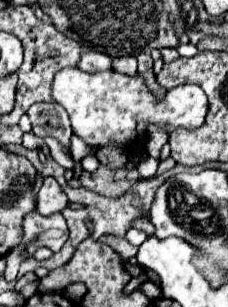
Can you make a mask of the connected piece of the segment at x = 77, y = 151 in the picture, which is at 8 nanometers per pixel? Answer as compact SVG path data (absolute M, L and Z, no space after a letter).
M73 135L70 142L71 156L75 161L77 167L74 172L74 178L79 179L82 175L83 170L78 170L80 167L81 159L87 155L95 155L96 149L89 147L83 140L76 135Z

